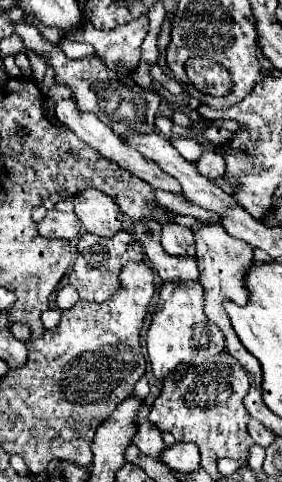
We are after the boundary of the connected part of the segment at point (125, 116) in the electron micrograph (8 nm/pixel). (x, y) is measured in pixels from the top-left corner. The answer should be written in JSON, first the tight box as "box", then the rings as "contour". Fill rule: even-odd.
{"box":[16,21,162,135],"contour":[[[24,21],[16,23],[16,33],[24,39],[26,47],[34,49],[38,55],[44,55],[48,65],[54,67],[56,83],[68,85],[74,91],[74,101],[80,111],[96,113],[106,125],[112,127],[112,131],[116,135],[126,135],[128,131],[130,133],[152,133],[154,131],[156,111],[162,101],[162,97],[158,93],[144,91],[142,87],[138,87],[134,83],[134,79],[130,75],[120,75],[116,71],[110,71],[98,55],[86,55],[84,59],[66,57],[58,45],[48,43],[36,27],[30,27]]]}

